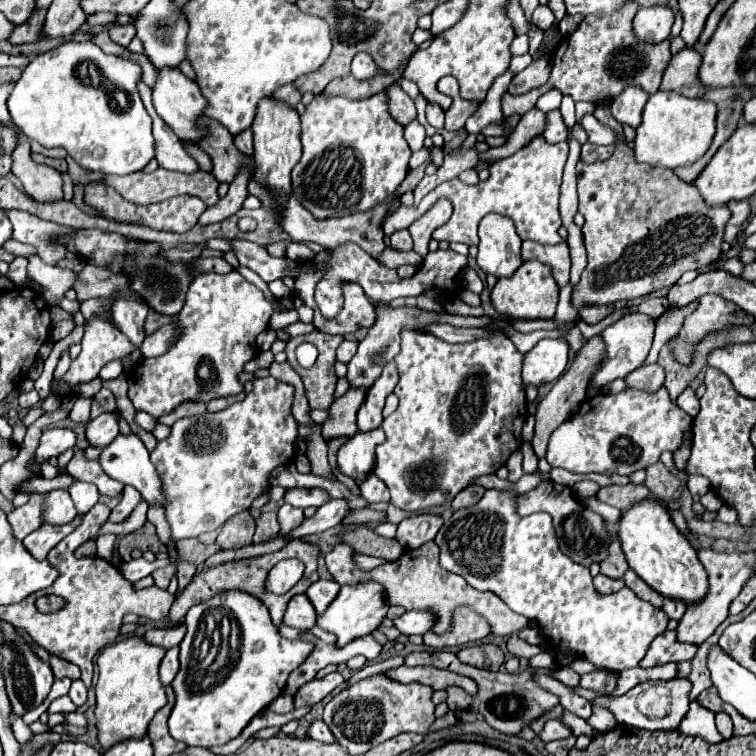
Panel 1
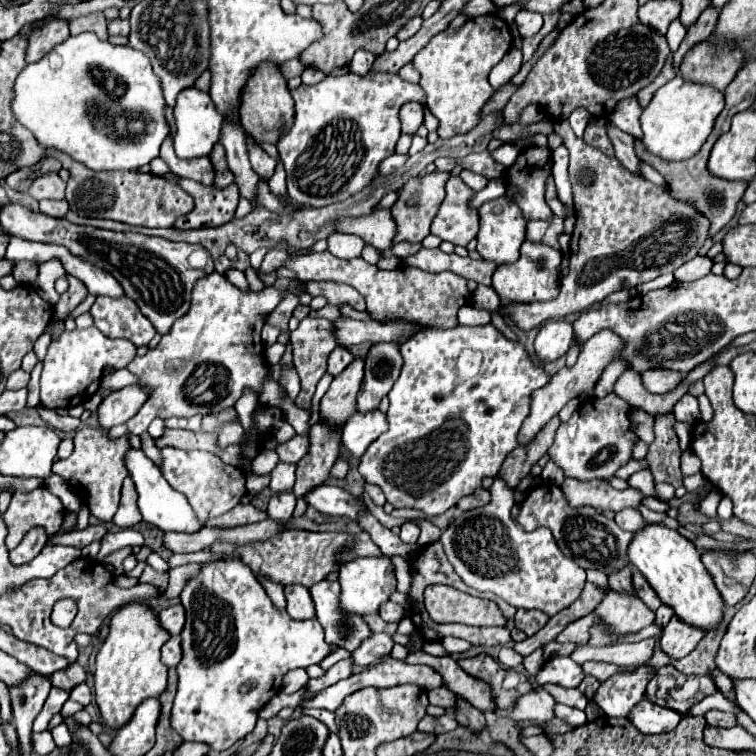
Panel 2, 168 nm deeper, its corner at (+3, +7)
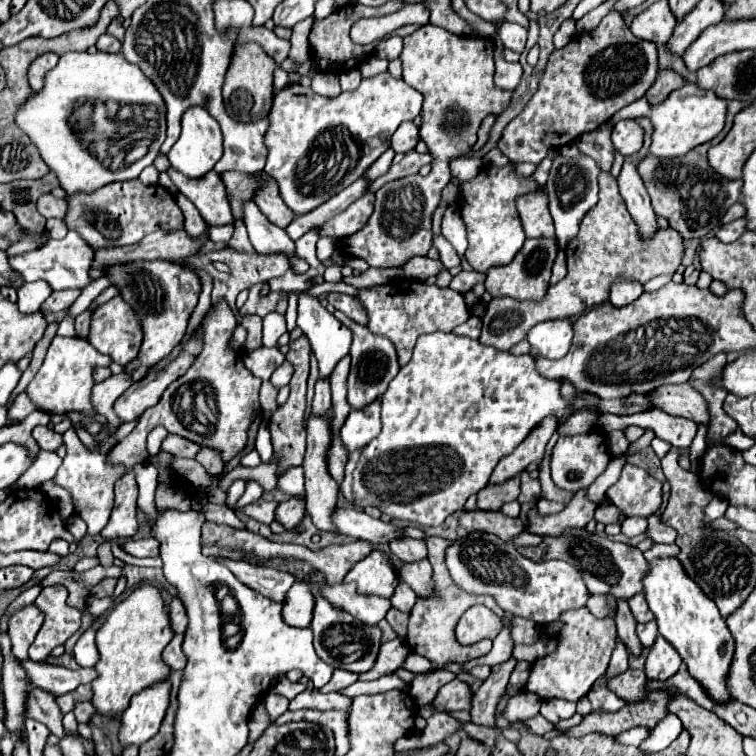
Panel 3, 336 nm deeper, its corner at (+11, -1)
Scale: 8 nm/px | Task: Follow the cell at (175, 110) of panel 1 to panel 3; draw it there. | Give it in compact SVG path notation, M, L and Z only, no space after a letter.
M201 106L189 108L181 118L181 136L167 154L171 166L189 178L199 178L205 172L213 170L213 166L221 158L221 154L223 154L223 138L221 138L217 120Z

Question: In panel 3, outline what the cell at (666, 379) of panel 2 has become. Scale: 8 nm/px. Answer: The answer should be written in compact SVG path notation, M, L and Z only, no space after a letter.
M687 382L685 384L665 384L655 388L653 392L653 402L659 410L665 410L667 414L673 416L683 416L693 422L709 422L709 412L703 396L693 390Z

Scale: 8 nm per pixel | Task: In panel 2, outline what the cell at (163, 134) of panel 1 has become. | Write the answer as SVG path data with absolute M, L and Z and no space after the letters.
M171 136L161 146L161 158L169 164L169 168L173 170L173 174L177 174L181 178L191 178L191 180L201 182L205 186L213 186L215 170L211 166L211 160L209 158L201 158L201 160L179 160L175 156Z

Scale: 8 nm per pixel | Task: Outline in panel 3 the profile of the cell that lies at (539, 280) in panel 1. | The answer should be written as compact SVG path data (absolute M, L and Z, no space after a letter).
M525 240L523 248L507 266L497 266L487 272L485 290L493 298L515 298L515 300L543 300L549 288L551 266L557 254L555 240Z

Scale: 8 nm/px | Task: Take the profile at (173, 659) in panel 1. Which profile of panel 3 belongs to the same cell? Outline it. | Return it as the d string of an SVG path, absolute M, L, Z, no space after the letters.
M175 636L171 640L171 644L163 650L163 662L171 670L183 670L185 668L185 654L181 652L181 640L183 640L183 636Z

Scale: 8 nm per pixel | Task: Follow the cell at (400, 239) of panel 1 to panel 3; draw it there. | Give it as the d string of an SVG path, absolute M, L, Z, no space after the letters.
M413 256L403 266L403 272L411 280L427 280L429 276L437 276L437 272L443 268L439 260L431 260L427 256Z

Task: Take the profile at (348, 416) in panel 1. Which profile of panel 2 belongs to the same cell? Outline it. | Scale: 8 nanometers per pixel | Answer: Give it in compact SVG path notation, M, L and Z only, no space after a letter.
M321 422L311 428L311 448L309 454L299 460L297 482L293 488L297 498L303 498L305 492L317 488L317 484L325 484L339 452L337 440L341 440L341 432L335 428L329 428Z

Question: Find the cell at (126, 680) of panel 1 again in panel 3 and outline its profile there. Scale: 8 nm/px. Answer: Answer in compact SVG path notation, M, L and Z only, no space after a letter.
M141 584L135 588L107 614L95 636L99 662L95 664L97 678L91 682L91 702L101 716L121 716L127 710L133 694L167 680L169 668L163 664L161 652L171 642L171 638L173 630L169 628L169 616L163 608L159 588L151 584Z

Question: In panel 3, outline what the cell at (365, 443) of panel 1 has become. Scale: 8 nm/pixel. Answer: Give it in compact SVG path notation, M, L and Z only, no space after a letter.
M379 402L369 404L363 410L349 412L345 424L341 426L341 442L347 448L347 452L361 450L365 444L369 444L373 438L377 438L381 432L381 420L379 420Z

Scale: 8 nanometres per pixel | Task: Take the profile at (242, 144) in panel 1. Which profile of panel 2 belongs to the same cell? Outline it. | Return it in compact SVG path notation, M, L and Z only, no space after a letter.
M247 140L247 148L249 148L249 160L253 164L253 170L259 174L259 178L269 180L273 176L273 172L275 172L277 160L271 158L269 154L265 154L259 146L255 146L253 140Z

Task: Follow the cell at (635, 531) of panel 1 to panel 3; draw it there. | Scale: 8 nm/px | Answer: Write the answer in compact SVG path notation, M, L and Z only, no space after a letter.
M675 556L649 562L649 570L641 582L649 610L655 614L659 634L679 652L691 676L705 684L705 690L711 692L709 696L713 696L713 700L723 702L725 698L731 698L725 688L725 672L729 672L735 642L725 618L717 612L717 606L705 596L699 584L685 574L683 564Z

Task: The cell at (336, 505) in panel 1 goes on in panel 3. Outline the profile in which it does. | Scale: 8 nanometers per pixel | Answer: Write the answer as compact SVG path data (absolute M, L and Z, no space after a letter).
M147 538L147 540L129 540L121 544L125 548L125 552L129 552L131 556L137 558L155 558L159 556L159 546L155 538Z

